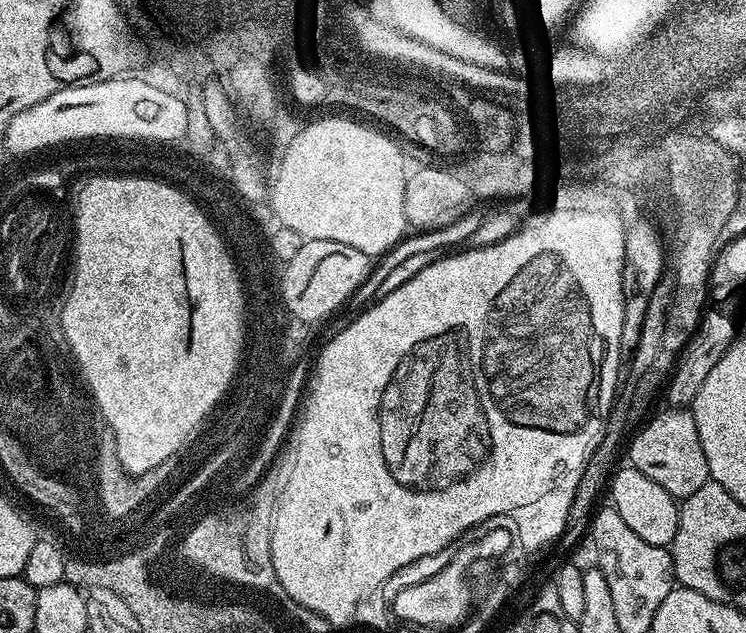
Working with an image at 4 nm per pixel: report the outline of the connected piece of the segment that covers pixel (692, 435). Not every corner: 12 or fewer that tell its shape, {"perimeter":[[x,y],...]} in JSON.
{"perimeter":[[668,406],[631,437],[631,467],[683,502],[709,483],[698,426]]}

